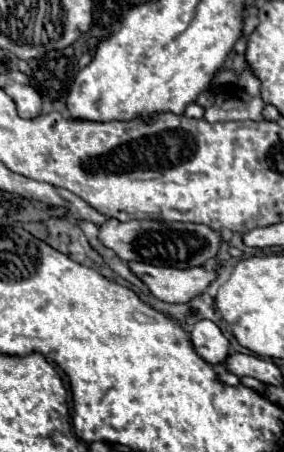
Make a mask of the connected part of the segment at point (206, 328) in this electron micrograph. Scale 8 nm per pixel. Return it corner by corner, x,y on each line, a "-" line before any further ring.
200,320
190,330
190,342
196,348
196,354
202,356
208,364
220,364
230,352
230,342
224,338
220,328
210,320

